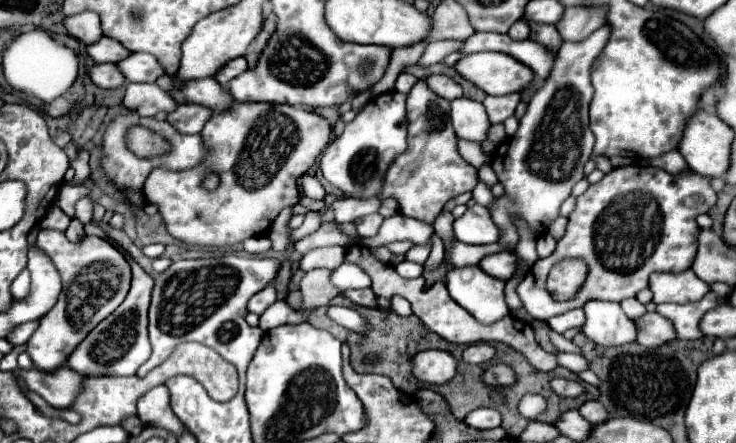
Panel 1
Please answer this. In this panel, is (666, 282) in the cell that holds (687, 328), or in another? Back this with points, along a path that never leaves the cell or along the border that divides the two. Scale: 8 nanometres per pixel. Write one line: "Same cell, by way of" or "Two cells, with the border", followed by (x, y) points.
Two cells, with the border (657, 305), (665, 303), (674, 303), (681, 305), (691, 304), (705, 299), (707, 295), (711, 293)

